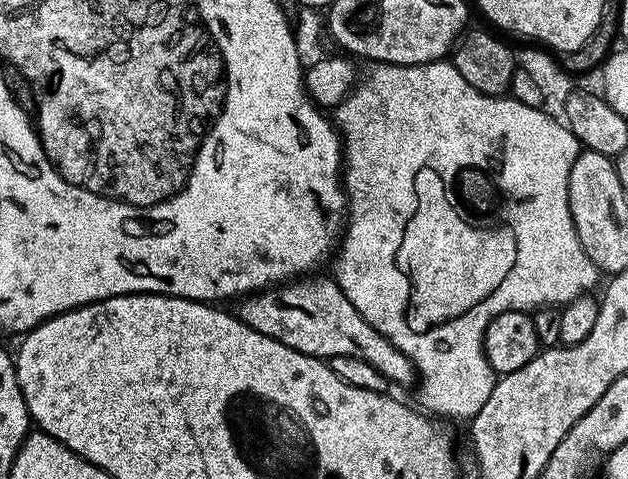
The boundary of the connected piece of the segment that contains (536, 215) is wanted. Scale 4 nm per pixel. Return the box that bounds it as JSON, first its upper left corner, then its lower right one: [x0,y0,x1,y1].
[336,59,600,418]

